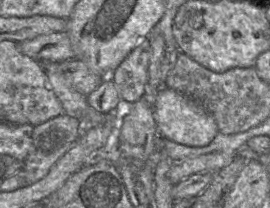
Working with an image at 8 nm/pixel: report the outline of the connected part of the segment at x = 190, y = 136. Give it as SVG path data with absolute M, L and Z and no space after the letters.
M165 86L157 93L154 118L161 138L184 146L207 146L219 133L214 117L203 106Z

